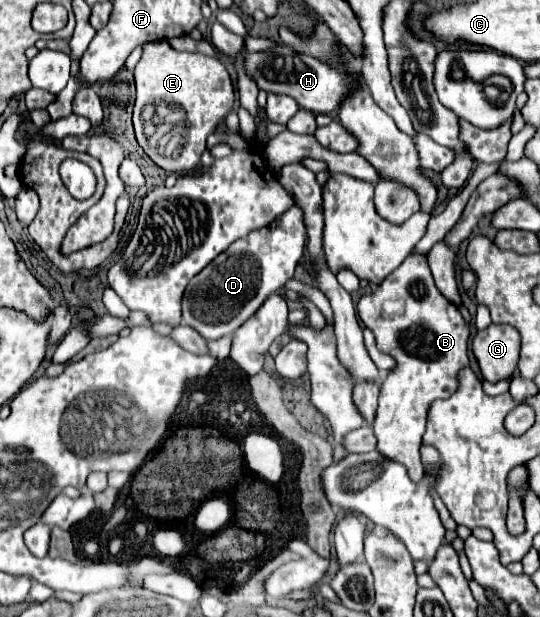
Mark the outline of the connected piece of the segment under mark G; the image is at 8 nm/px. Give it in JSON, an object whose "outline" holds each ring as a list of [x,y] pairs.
{"outline":[[[491,324],[477,332],[471,350],[487,382],[509,380],[519,360],[519,332],[511,326]]]}

